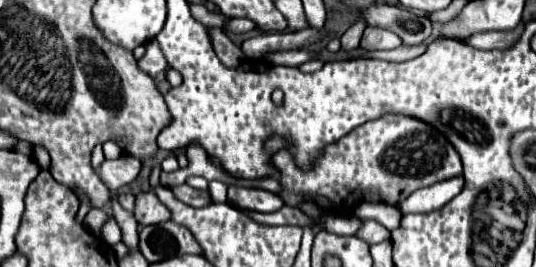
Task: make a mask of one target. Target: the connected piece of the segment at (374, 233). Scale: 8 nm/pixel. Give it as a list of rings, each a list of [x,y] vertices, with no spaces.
[[[362,220],[362,228],[354,236],[366,240],[368,244],[378,244],[378,242],[388,240],[390,232],[384,226],[380,226],[380,222],[376,220]]]

